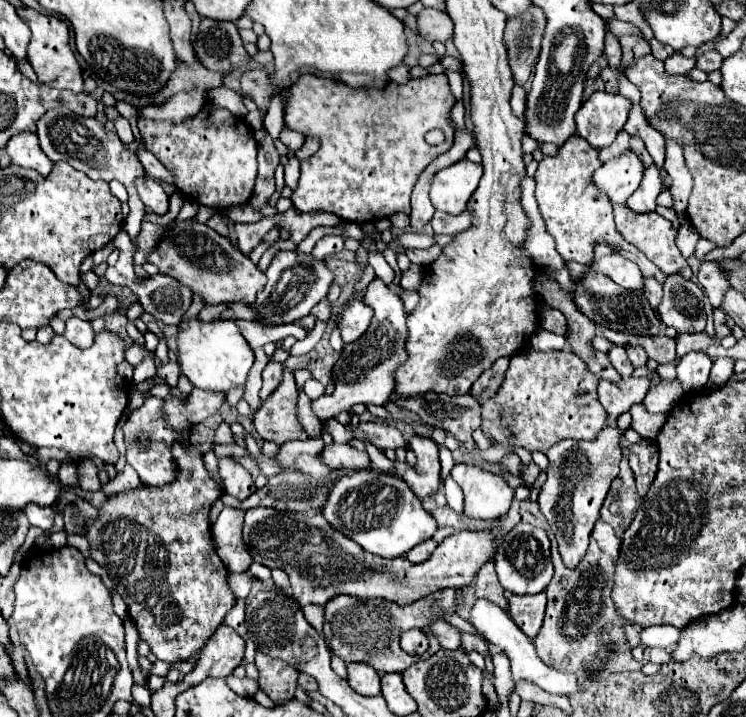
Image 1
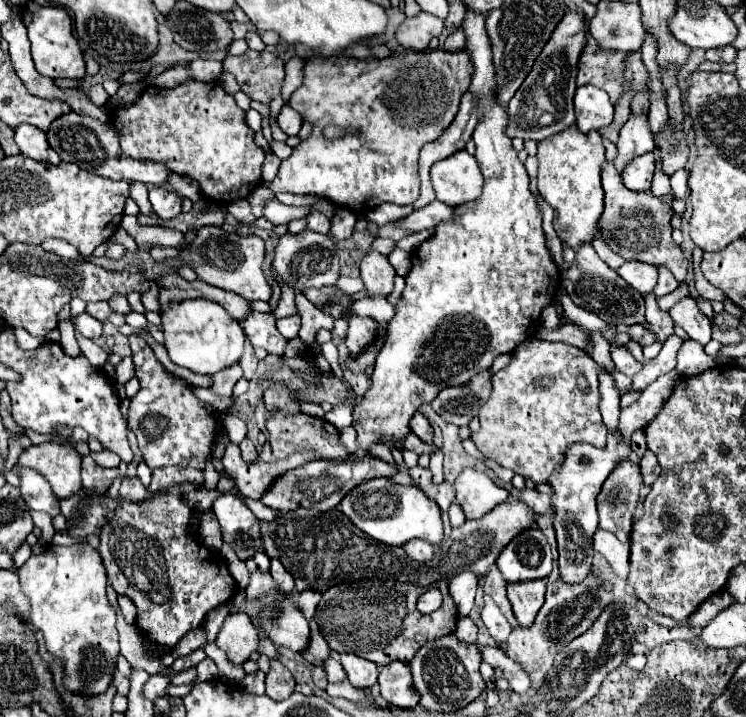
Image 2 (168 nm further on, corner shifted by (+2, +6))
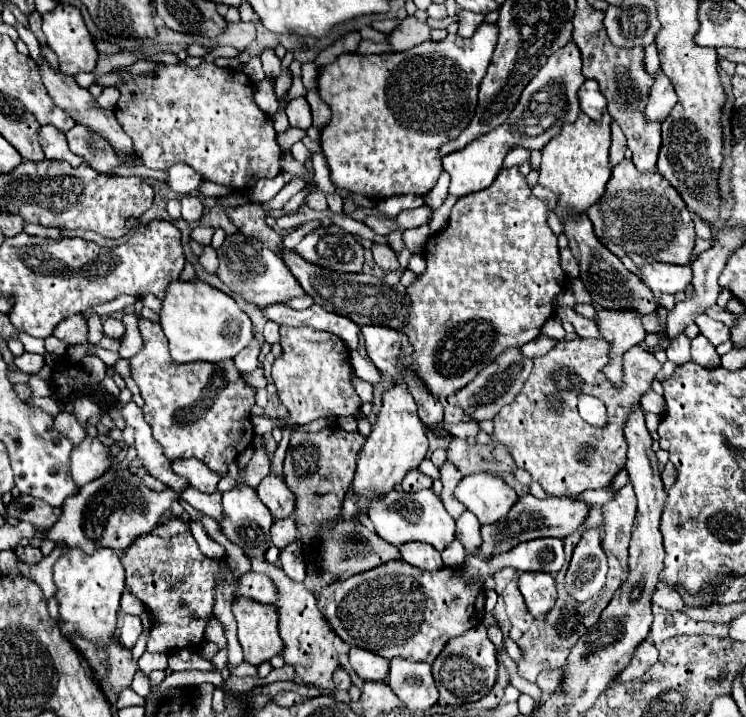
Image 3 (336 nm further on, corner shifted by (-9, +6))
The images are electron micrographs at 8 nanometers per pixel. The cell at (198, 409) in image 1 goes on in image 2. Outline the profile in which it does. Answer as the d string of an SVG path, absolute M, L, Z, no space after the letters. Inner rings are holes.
M229 366L229 370L219 370L217 374L213 374L213 392L219 396L229 396L233 392L235 382L243 376L241 366Z

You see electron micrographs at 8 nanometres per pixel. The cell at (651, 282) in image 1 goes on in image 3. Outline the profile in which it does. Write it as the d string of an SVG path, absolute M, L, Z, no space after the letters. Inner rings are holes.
M682 332L676 338L670 338L670 346L666 348L668 360L678 362L678 364L686 364L690 362L690 338Z

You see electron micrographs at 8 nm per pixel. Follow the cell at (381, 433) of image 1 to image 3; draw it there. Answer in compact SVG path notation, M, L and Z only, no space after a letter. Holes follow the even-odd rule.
M454 438L452 444L446 450L446 456L454 466L464 474L476 474L476 472L514 472L516 464L512 462L512 456L498 446L496 440L488 446L480 444L468 444L466 440Z

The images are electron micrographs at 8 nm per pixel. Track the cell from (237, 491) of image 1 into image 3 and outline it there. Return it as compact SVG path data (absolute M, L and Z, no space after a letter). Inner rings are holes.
M268 474L256 488L256 494L268 506L268 510L274 514L274 518L288 516L296 506L294 492L288 488L284 478L280 478L276 474Z

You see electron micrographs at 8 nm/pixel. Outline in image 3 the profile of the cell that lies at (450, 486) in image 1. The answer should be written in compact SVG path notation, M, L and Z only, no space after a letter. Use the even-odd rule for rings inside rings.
M466 510L456 520L456 538L464 544L468 554L474 554L474 548L482 542L480 540L480 522L478 522L478 518L470 510Z

